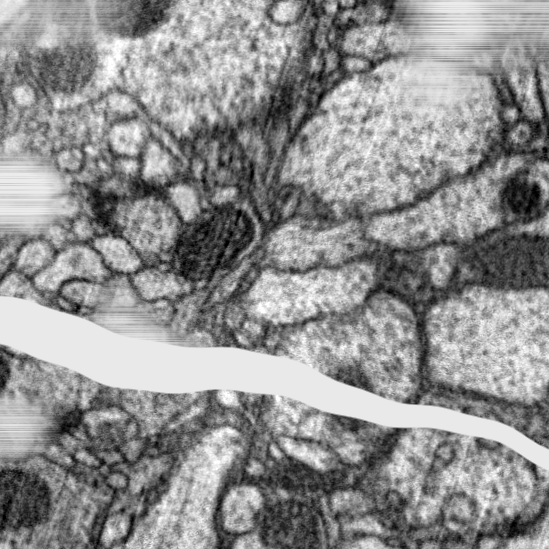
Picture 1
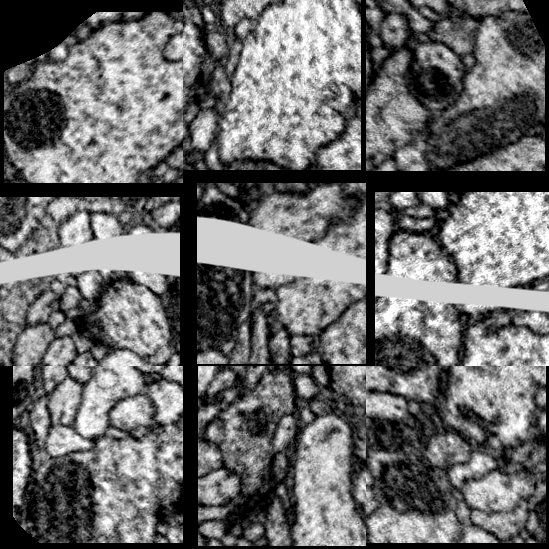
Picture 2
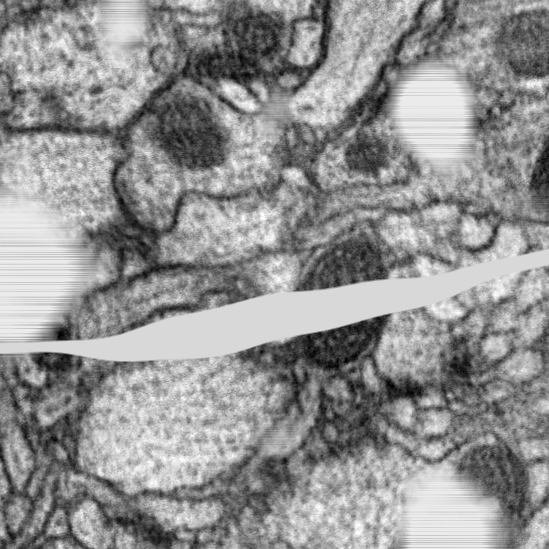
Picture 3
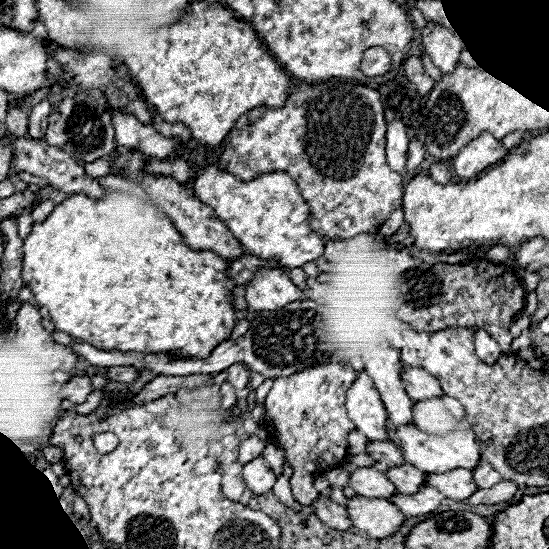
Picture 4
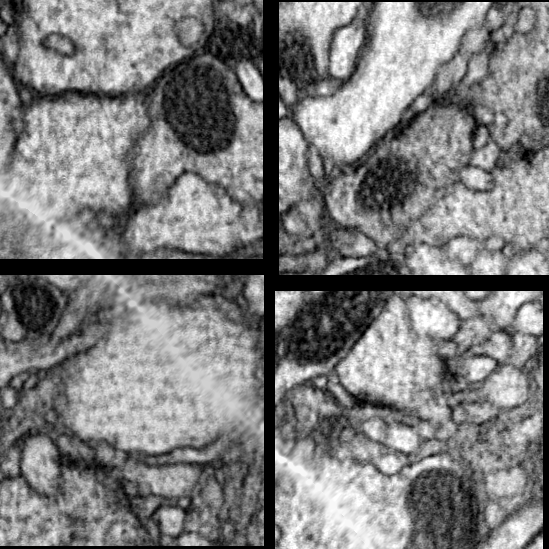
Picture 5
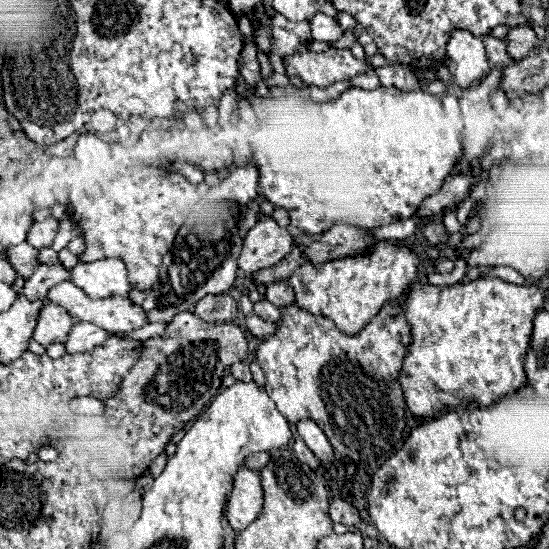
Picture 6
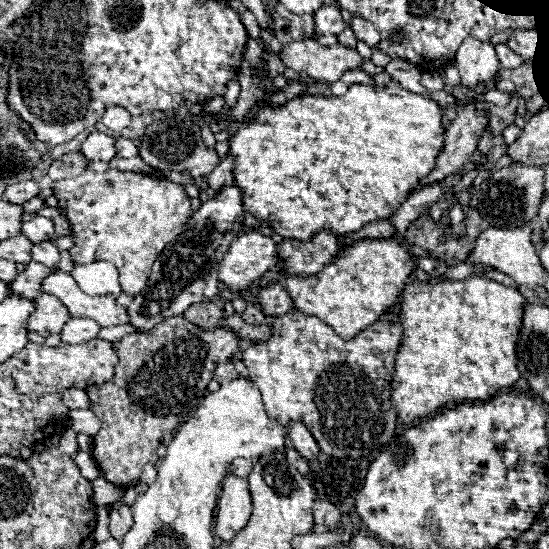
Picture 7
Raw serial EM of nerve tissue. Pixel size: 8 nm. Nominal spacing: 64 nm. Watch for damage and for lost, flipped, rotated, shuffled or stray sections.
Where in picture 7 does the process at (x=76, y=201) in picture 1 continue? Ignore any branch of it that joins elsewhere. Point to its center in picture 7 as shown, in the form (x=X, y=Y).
(x=39, y=230)

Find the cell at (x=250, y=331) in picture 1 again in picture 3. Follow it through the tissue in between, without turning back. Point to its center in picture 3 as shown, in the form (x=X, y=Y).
(x=285, y=196)

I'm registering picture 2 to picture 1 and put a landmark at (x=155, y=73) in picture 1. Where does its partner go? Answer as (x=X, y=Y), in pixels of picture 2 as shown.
(x=86, y=166)

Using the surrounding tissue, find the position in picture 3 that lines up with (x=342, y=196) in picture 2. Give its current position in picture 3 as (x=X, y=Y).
(x=203, y=275)

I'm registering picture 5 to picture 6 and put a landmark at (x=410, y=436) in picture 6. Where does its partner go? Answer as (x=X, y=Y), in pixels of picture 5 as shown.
(x=155, y=74)

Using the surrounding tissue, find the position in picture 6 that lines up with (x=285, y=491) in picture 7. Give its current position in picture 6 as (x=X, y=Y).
(x=298, y=489)

